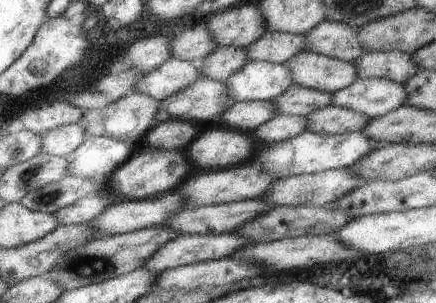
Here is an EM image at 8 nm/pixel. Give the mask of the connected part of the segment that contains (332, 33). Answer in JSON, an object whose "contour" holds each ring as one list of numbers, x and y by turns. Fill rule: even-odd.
{"contour":[[323,20,305,32,305,50,351,62,367,52,361,47,358,29,341,22]]}

